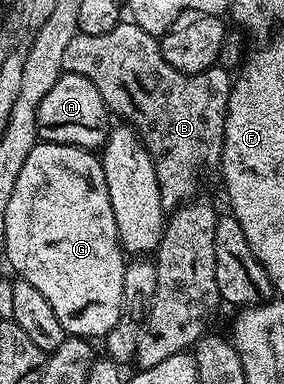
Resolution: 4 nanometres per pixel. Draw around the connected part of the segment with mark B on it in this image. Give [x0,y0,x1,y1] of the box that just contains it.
[61,22,231,210]

